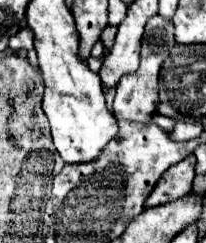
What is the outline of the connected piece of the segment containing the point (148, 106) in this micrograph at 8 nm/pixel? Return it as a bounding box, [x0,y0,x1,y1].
[113,16,175,124]

